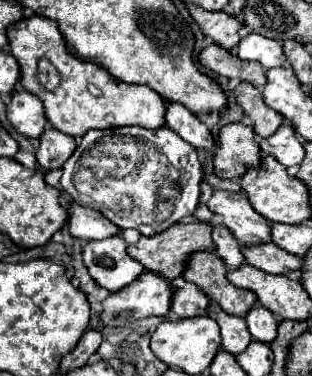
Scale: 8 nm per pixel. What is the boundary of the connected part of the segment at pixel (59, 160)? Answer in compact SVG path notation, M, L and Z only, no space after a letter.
M46 128L44 134L38 138L38 148L36 148L36 162L44 170L60 168L74 152L76 140L64 132L58 132L56 128Z

